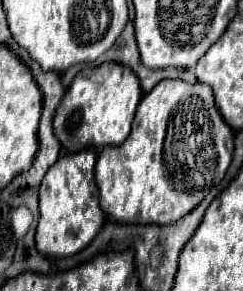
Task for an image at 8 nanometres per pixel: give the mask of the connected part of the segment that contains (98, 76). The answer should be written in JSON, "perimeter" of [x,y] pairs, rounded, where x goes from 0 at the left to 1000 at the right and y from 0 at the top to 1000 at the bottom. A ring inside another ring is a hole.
{"perimeter":[[[453,213],[395,234],[354,234],[313,254],[296,296],[230,378],[222,460],[280,522],[502,495],[535,460],[576,337],[584,309],[568,261],[527,227]]]}

